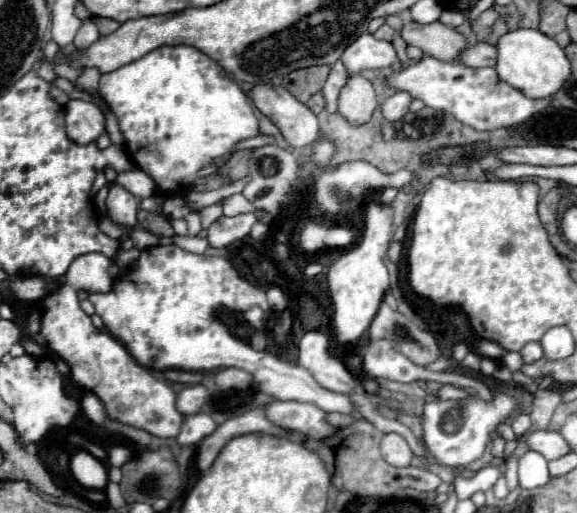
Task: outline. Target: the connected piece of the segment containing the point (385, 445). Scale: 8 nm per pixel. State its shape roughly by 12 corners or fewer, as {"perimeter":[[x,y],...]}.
{"perimeter":[[397,433],[383,437],[381,453],[395,467],[409,467],[413,451]]}

